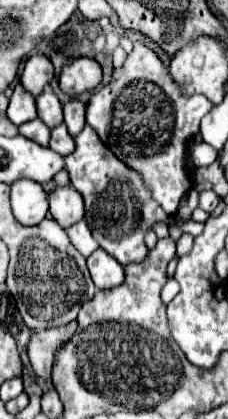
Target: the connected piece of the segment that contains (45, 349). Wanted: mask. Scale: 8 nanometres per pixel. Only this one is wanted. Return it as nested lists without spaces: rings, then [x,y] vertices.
[[[71,321],[63,327],[51,327],[51,329],[41,329],[33,333],[27,353],[31,351],[31,365],[37,377],[51,379],[55,355],[73,337],[75,329],[77,329],[77,321]]]

